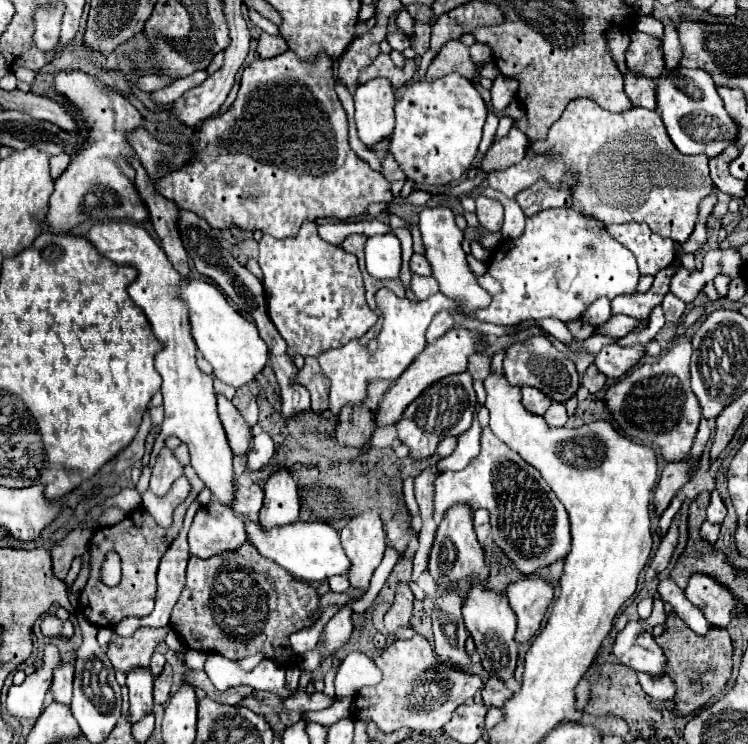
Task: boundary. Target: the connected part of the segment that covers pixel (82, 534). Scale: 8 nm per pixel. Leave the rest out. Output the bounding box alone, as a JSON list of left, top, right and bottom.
[50,526,92,580]

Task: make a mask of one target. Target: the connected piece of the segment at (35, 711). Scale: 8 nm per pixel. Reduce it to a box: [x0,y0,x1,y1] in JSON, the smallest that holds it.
[6,648,60,720]

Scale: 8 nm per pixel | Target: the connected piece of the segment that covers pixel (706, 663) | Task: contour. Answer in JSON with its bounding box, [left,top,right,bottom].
[656,614,732,716]

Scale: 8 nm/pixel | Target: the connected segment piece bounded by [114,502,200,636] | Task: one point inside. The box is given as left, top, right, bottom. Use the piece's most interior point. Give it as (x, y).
(172, 568)

